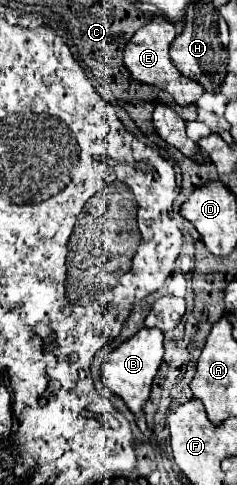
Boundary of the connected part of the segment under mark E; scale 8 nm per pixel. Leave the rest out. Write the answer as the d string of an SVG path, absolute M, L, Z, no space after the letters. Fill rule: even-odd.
M161 17L153 19L149 25L141 27L141 29L129 39L129 43L125 45L123 65L125 65L127 71L131 73L131 79L133 79L133 81L159 87L159 89L167 91L177 105L183 105L183 107L185 107L185 105L197 103L197 99L199 99L201 93L203 93L203 87L201 87L197 81L183 77L183 75L175 69L175 65L171 63L169 45L171 45L171 41L173 41L175 37L177 37L175 27L173 27L169 21L165 21L165 19L161 19Z

